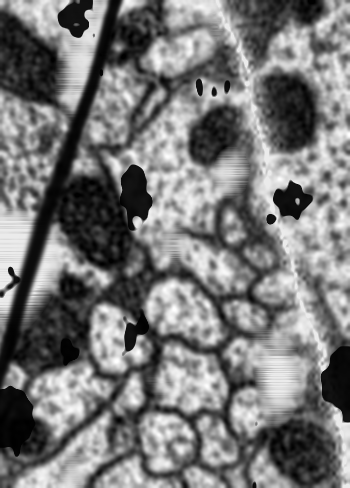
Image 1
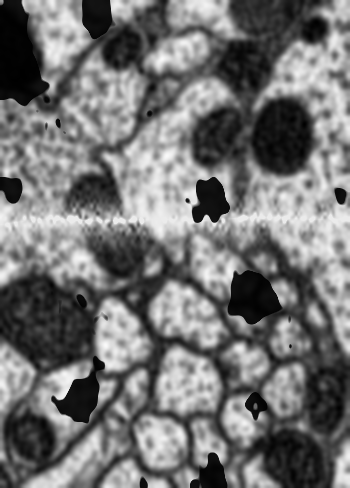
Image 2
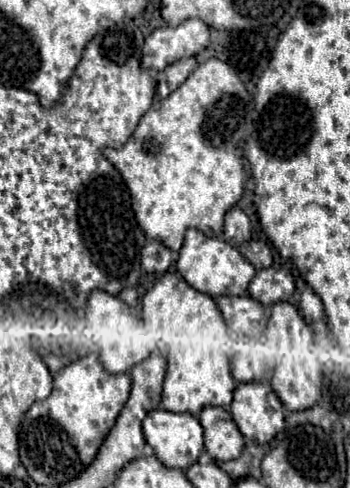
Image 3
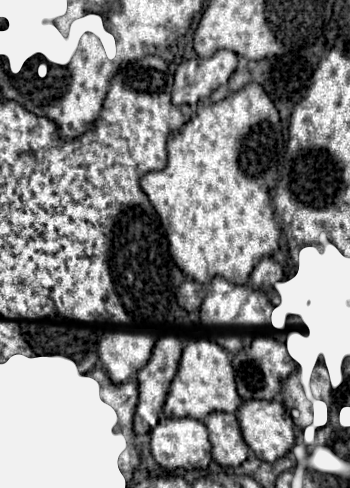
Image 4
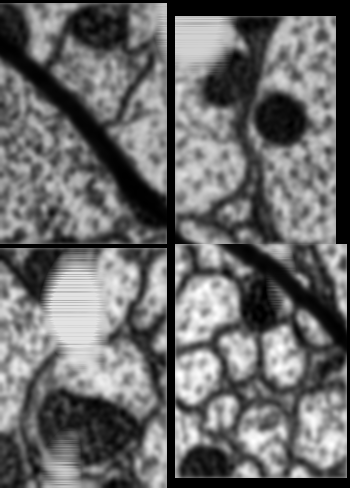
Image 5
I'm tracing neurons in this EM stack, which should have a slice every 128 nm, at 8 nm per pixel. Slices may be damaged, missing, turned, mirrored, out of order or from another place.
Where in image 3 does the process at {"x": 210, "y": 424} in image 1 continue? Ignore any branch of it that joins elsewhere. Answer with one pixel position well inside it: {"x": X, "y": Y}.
{"x": 224, "y": 441}

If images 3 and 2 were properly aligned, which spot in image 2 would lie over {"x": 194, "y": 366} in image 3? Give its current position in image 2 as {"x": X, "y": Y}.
{"x": 182, "y": 374}

